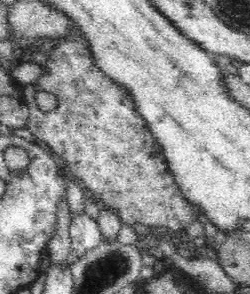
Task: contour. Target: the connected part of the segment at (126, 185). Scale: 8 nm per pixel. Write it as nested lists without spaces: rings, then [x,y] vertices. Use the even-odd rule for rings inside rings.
[[[69,32],[66,37],[75,38],[65,38],[61,43],[57,43],[43,64],[46,72],[35,81],[35,85],[22,89],[22,97],[29,108],[26,128],[31,131],[36,141],[47,143],[52,151],[63,159],[70,176],[79,181],[81,186],[87,187],[93,194],[93,199],[99,201],[103,208],[115,211],[126,225],[135,227],[136,223],[140,223],[149,229],[160,226],[175,232],[185,230],[189,223],[197,221],[201,211],[199,206],[183,198],[179,186],[175,184],[175,179],[169,172],[160,145],[142,121],[124,87],[95,67],[92,51],[89,51],[86,41],[77,33],[71,35]],[[37,90],[53,93],[58,101],[57,107],[52,111],[42,111],[38,108],[35,103]]]

